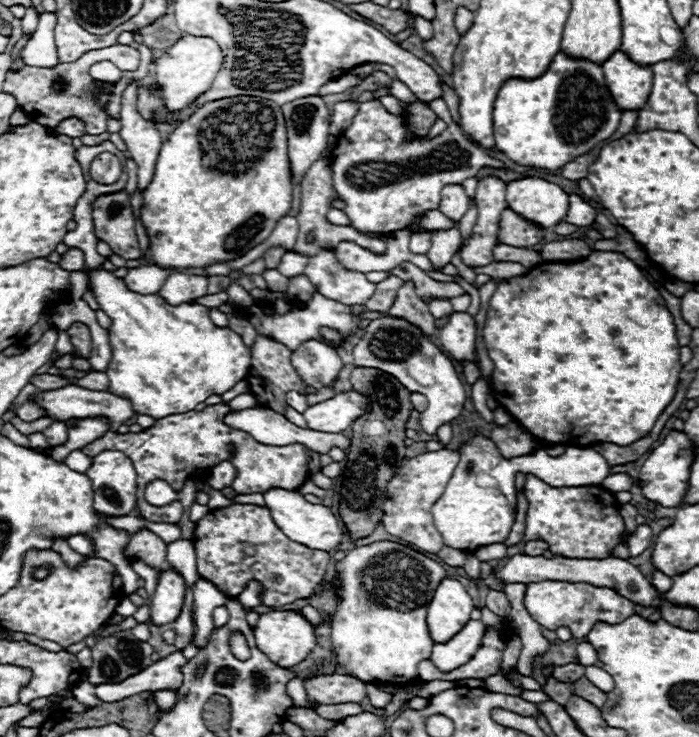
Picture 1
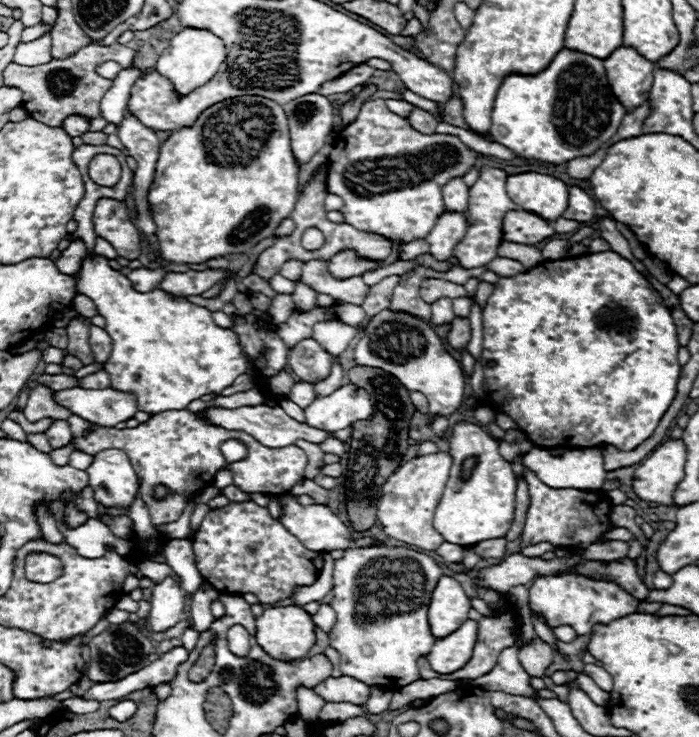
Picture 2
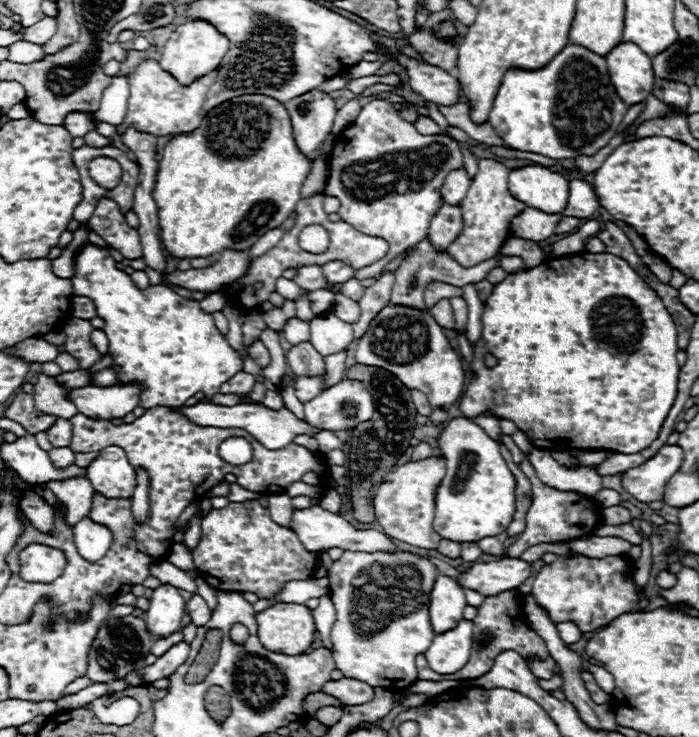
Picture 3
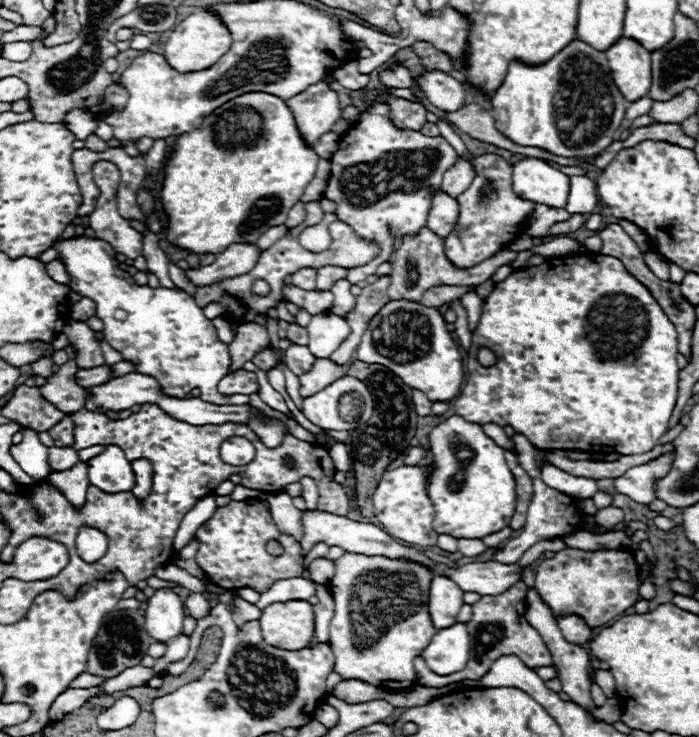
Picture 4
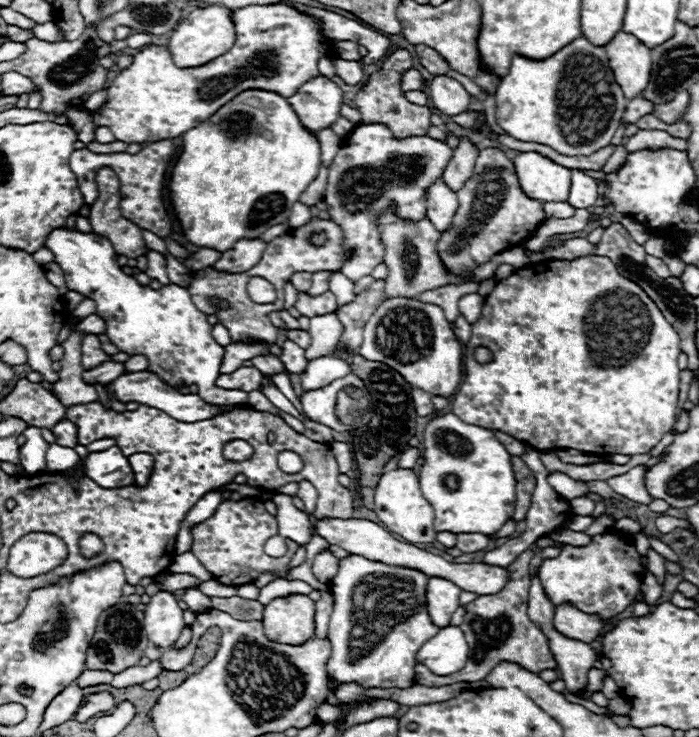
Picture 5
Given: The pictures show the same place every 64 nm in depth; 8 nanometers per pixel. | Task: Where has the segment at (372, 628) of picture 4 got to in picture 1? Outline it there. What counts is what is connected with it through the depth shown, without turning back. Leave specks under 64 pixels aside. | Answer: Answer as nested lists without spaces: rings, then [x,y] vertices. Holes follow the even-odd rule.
[[[374,542],[358,546],[346,552],[336,564],[340,578],[340,598],[336,602],[336,618],[330,626],[332,648],[338,654],[338,662],[348,674],[370,684],[396,684],[404,686],[418,678],[418,662],[430,658],[434,640],[428,634],[426,610],[438,588],[438,582],[446,576],[446,570],[422,552],[396,542]]]

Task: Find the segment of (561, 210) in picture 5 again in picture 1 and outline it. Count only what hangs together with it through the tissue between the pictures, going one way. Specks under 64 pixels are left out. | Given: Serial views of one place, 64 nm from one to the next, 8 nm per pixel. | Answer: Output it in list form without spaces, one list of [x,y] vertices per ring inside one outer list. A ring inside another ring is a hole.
[[[510,208],[500,214],[500,230],[498,230],[498,244],[512,244],[512,246],[534,246],[546,236],[538,224],[522,218],[520,214],[512,212]]]

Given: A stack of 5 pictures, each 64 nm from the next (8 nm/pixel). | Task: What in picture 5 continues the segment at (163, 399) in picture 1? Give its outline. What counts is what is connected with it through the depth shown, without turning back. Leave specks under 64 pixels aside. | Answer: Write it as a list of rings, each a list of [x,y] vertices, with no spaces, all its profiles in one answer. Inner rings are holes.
[[[56,228],[48,234],[46,238],[46,248],[54,254],[54,262],[62,268],[64,272],[64,280],[66,280],[66,288],[80,292],[82,296],[94,300],[96,306],[96,314],[100,318],[106,320],[106,336],[110,338],[110,342],[114,346],[118,346],[122,352],[126,354],[144,354],[150,360],[150,372],[158,374],[168,386],[176,388],[176,384],[186,382],[186,384],[198,384],[198,394],[204,402],[208,404],[220,404],[220,406],[228,406],[228,404],[246,404],[248,400],[248,392],[242,390],[224,390],[218,388],[214,382],[220,376],[218,368],[220,368],[220,360],[224,354],[224,348],[220,344],[216,344],[216,340],[212,338],[212,326],[206,320],[206,314],[202,314],[186,288],[178,286],[178,284],[168,284],[160,290],[152,290],[150,286],[144,288],[136,282],[136,278],[126,276],[122,272],[122,268],[116,262],[116,252],[110,244],[110,240],[106,240],[104,236],[98,236],[94,232],[84,234],[80,230],[68,230],[68,228]]]

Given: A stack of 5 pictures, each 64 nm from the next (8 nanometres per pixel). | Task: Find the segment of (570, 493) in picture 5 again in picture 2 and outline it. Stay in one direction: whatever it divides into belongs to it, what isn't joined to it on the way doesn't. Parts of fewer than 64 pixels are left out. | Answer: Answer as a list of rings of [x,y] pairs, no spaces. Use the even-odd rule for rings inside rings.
[[[534,447],[525,454],[525,463],[531,463],[531,470],[550,488],[576,488],[576,490],[600,490],[604,484],[604,456],[596,450],[566,450],[562,458],[552,456],[547,449]]]

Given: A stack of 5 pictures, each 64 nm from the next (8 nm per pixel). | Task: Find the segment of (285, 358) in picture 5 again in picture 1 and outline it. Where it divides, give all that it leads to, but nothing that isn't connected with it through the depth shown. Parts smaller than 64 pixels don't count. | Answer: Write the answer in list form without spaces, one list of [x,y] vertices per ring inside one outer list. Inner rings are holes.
[[[318,340],[302,342],[292,352],[290,360],[302,382],[312,388],[330,384],[342,368],[342,360],[338,358],[338,354]]]

